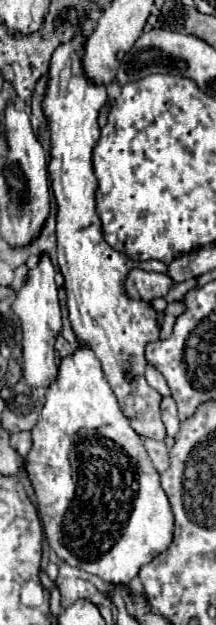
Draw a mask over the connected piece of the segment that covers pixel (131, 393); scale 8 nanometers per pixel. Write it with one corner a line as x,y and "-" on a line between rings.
71,40
53,52
47,94
43,100
43,110
51,128
49,180
57,202
59,268
64,278
69,320
79,344
91,348
101,360
105,378
117,394
133,430
143,438
163,440
165,426
161,424
159,412
161,394
145,380
147,360
143,356
145,344
159,338
157,312
149,302
129,300
123,292
123,280
131,268
165,272
167,266
159,260
135,262
125,252
111,248
101,234
101,222
95,210
97,180
93,176
91,150
99,138
97,116
107,102
107,92
105,86
95,86
83,76
81,56
83,40

